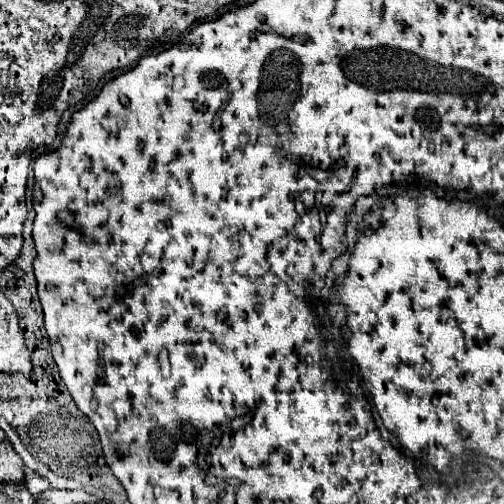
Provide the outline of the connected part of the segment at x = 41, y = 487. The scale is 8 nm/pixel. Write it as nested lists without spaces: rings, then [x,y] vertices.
[[[31,472],[31,474],[27,474],[25,476],[25,486],[29,488],[29,492],[31,494],[41,494],[41,492],[45,492],[45,490],[49,490],[49,480],[47,478],[43,478],[43,476],[39,476],[37,472]]]

